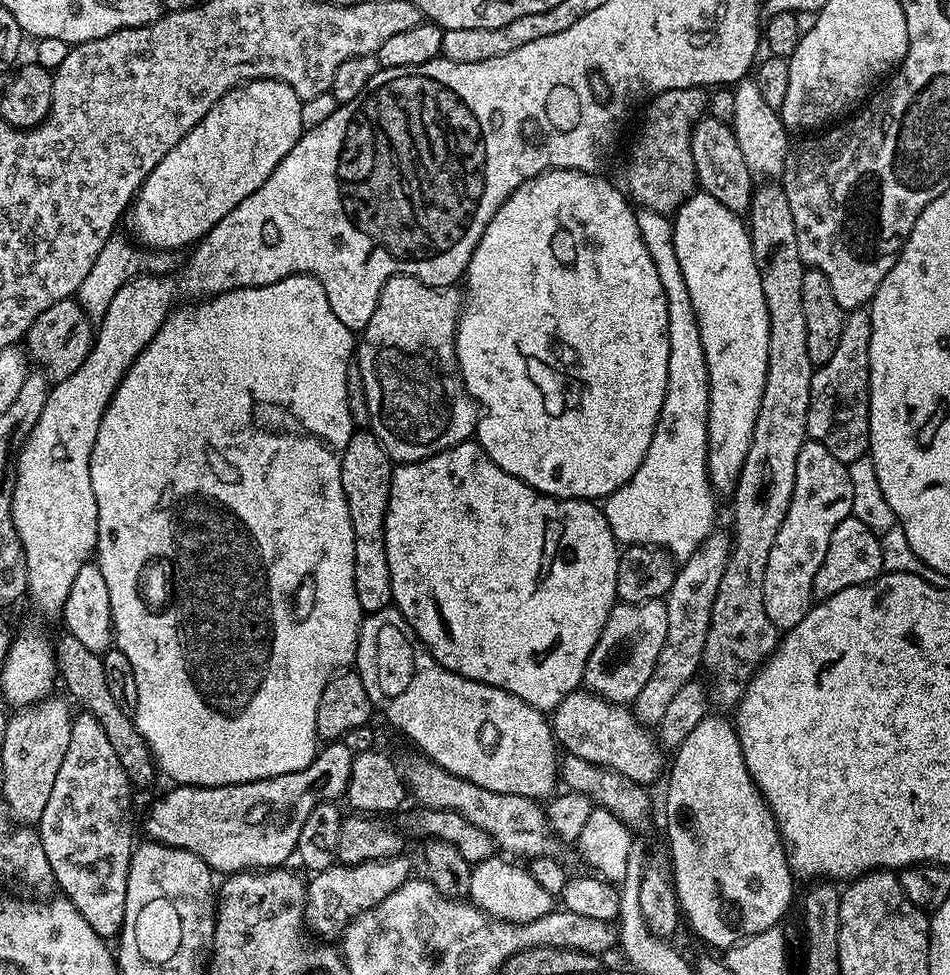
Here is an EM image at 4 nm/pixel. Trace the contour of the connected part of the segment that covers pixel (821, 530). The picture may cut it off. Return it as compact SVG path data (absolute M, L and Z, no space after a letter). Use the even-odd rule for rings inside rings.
M810 439L805 440L802 450L798 450L798 470L794 478L794 494L790 498L790 510L786 510L786 518L782 518L782 530L778 530L778 538L774 538L774 546L770 546L770 562L766 562L764 583L766 614L770 614L770 622L774 622L777 630L798 626L798 622L802 622L802 618L806 618L806 614L812 608L814 574L818 574L822 558L826 558L830 534L838 530L838 522L852 515L853 493L848 465L838 462L838 458L834 458L834 454L826 450L826 446Z

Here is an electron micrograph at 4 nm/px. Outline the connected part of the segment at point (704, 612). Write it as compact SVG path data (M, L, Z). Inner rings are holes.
M720 530L713 531L703 541L690 559L683 561L675 580L665 596L667 636L659 652L658 662L647 679L646 686L632 702L637 720L645 726L659 725L668 703L675 694L695 679L701 666L705 650L706 634L709 633L710 614L713 612L714 598L722 580L725 564L731 553L731 537L724 536Z

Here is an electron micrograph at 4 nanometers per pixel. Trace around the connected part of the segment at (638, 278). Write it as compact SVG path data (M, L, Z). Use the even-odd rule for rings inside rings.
M549 168L548 171L538 174L526 182L522 182L522 186L518 186L512 191L506 198L506 202L502 202L502 206L496 211L494 218L490 218L490 226L486 226L486 230L482 234L482 238L478 242L474 254L470 258L468 271L466 273L468 292L466 288L466 299L462 304L460 320L456 323L456 357L458 358L458 366L460 367L460 373L462 374L464 388L468 391L468 395L471 396L478 405L479 416L476 421L474 439L476 443L480 445L482 451L484 451L494 463L500 466L502 470L514 474L514 478L526 482L532 488L538 489L539 492L545 492L548 496L555 496L557 498L591 500L593 502L599 501L601 498L606 498L612 492L618 491L622 485L626 482L630 482L630 478L634 478L638 466L642 466L642 462L650 450L650 438L656 436L656 423L658 422L660 411L662 410L664 399L666 398L668 363L670 362L668 307L666 306L666 294L662 290L662 278L658 278L658 268L654 266L654 258L650 258L650 250L646 250L646 242L642 240L642 230L638 230L636 211L630 203L629 197L625 195L623 191L620 193L610 181L603 180L602 177L603 175L600 174L580 172L577 168Z

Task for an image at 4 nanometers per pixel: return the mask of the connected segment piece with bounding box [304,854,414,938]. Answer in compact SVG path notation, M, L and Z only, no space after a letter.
M407 855L389 856L387 860L364 860L360 864L341 864L339 862L331 864L326 870L315 873L306 884L306 899L304 901L304 919L307 927L313 933L317 932L317 937L332 938L339 937L344 929L352 923L353 919L361 916L366 910L377 908L379 904L394 890L398 890L406 881L413 879L412 864L407 860Z

